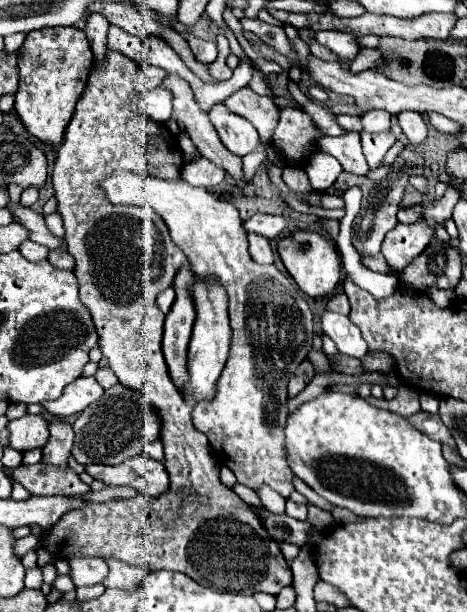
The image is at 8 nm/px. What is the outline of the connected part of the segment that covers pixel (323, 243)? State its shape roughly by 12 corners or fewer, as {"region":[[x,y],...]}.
{"region":[[297,230],[277,252],[311,298],[341,282],[341,258],[327,238]]}

